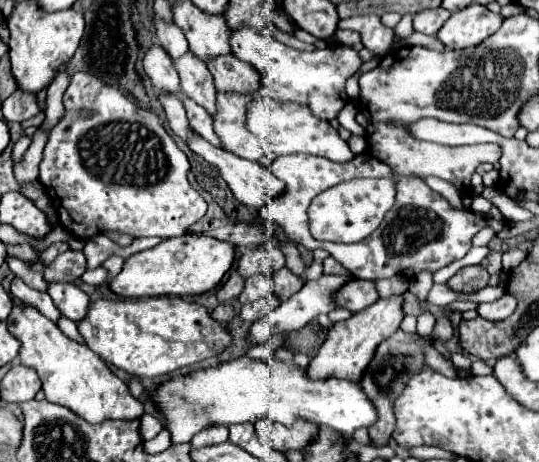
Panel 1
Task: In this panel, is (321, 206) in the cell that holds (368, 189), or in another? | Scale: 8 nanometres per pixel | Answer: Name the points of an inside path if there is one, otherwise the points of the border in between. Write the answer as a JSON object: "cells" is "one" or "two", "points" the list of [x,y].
{"cells":"one","points":[[337,191],[324,210]]}

